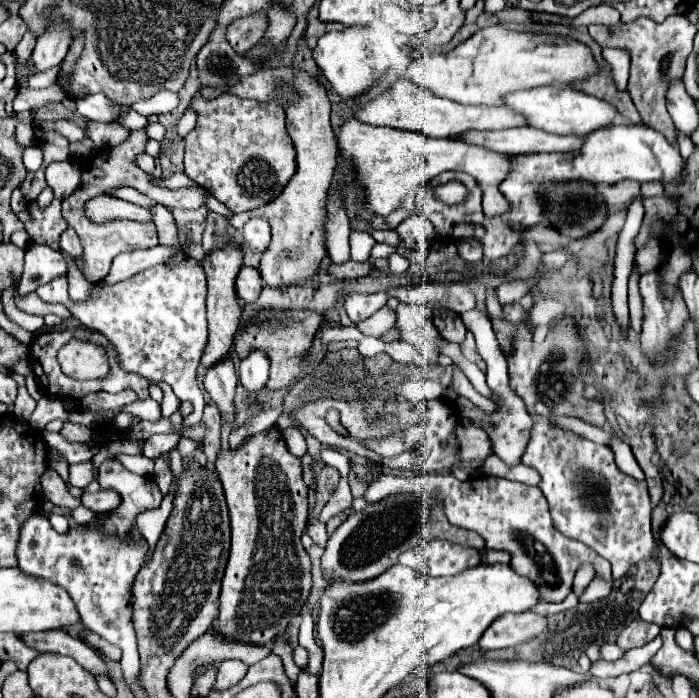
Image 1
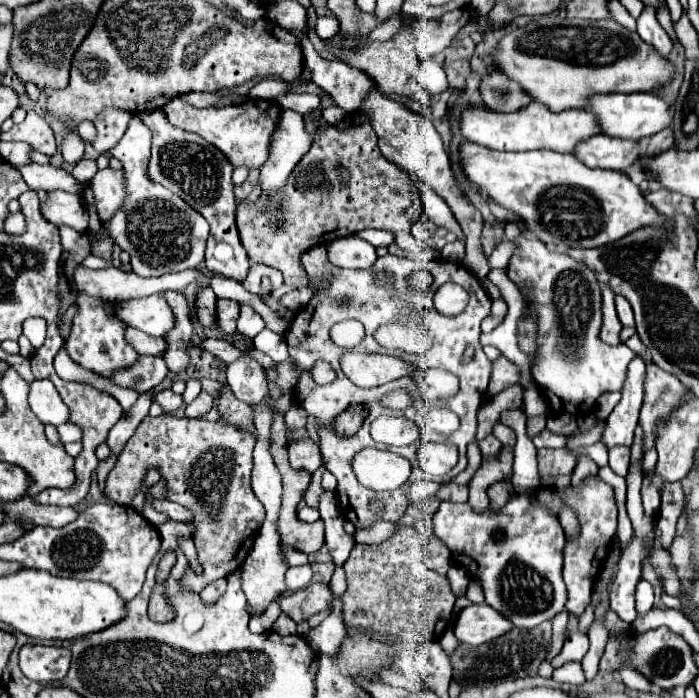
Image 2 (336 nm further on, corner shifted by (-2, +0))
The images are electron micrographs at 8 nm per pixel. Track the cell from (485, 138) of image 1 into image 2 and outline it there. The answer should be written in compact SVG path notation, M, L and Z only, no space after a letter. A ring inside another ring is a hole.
M600 133L596 137L580 141L572 151L572 155L578 161L582 161L586 167L622 171L638 159L640 147L638 147L638 141L614 139Z

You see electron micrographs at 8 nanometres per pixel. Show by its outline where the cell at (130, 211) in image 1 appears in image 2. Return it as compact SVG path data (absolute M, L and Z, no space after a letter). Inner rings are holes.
M52 191L48 193L48 205L40 209L44 219L50 223L64 223L80 233L84 233L88 227L88 213L80 195Z

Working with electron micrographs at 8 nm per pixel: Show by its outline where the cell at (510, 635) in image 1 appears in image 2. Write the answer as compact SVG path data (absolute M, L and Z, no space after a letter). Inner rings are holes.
M470 605L460 611L454 623L454 633L458 641L474 647L488 643L508 633L510 629L510 621L506 621L506 617L502 617L502 613L498 613L490 605Z

